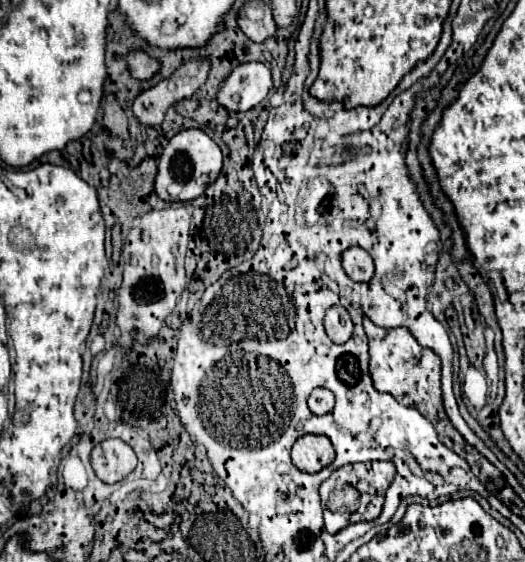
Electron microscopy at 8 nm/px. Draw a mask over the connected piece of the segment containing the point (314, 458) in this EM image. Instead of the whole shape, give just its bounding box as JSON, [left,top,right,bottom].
[291,434,335,472]

